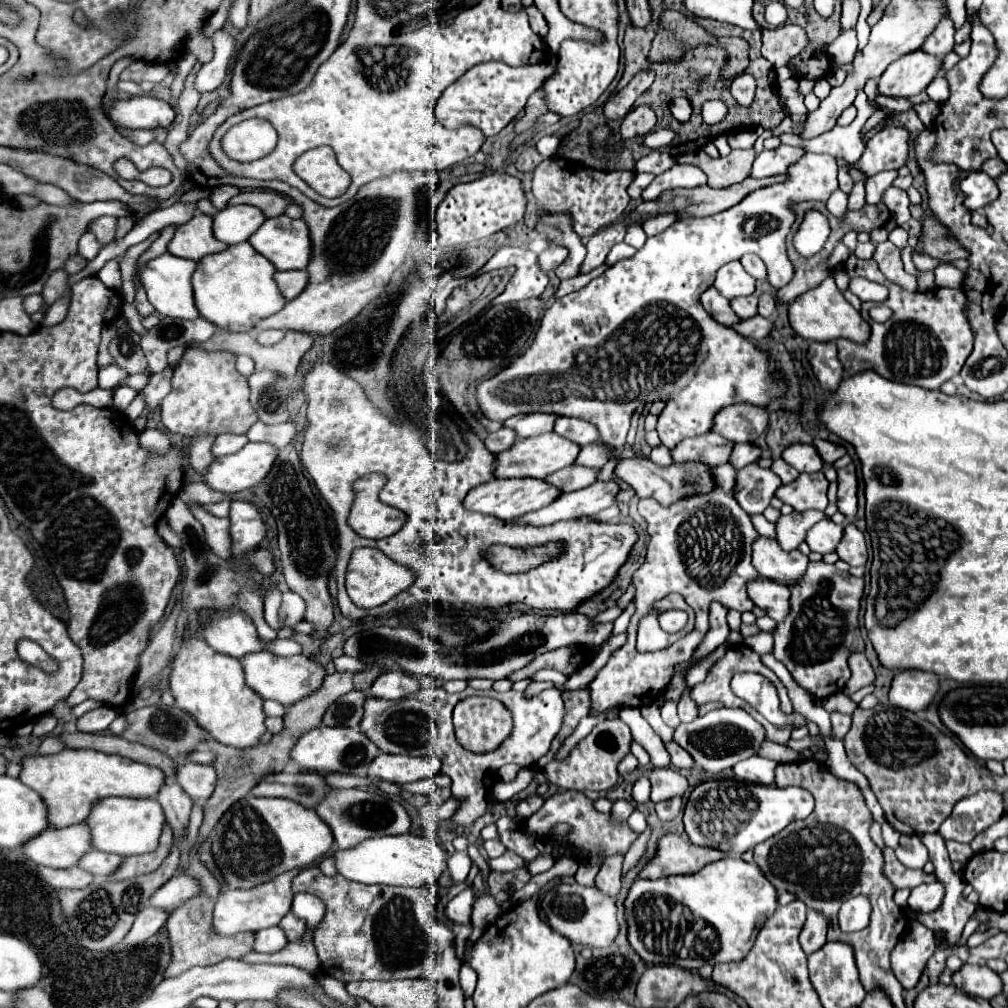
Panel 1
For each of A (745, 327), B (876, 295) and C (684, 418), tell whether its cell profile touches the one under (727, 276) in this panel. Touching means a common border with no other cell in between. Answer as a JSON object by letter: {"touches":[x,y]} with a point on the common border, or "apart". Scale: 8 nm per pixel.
{"A":"apart","B":"apart","C":{"touches":[722,266]}}

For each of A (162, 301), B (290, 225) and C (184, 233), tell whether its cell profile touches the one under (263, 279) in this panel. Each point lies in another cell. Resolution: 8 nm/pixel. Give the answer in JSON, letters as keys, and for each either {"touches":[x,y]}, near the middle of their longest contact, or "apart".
{"A":{"touches":[193,291]},"B":{"touches":[262,255]},"C":{"touches":[212,254]}}

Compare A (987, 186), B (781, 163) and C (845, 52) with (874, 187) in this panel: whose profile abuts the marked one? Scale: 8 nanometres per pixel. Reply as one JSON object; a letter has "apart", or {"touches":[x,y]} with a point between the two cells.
{"A":"apart","B":"apart","C":"apart"}

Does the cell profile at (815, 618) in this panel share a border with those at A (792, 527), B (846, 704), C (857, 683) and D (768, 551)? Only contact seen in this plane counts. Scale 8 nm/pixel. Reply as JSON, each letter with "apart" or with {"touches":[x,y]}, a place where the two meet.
{"A":"apart","B":{"touches":[832,694]},"C":{"touches":[849,667]},"D":{"touches":[801,577]}}

